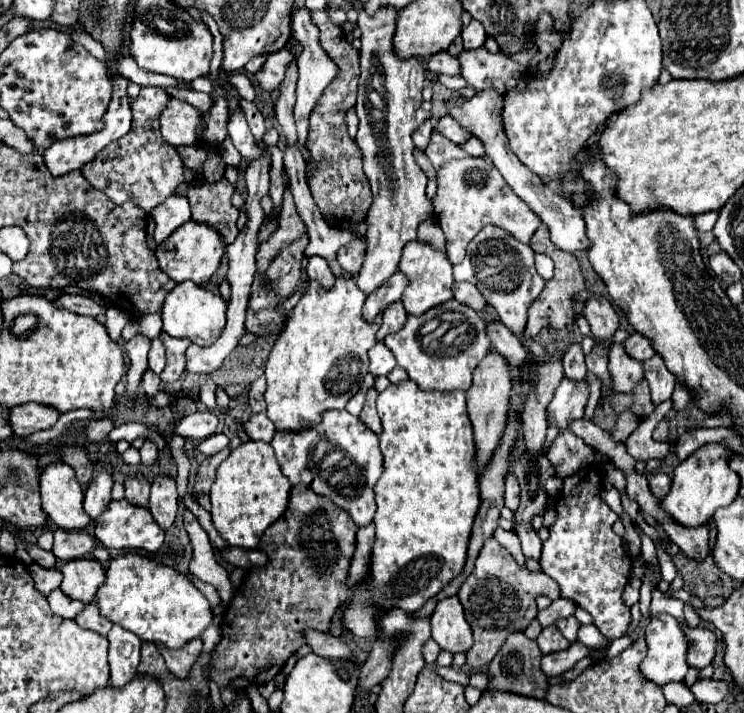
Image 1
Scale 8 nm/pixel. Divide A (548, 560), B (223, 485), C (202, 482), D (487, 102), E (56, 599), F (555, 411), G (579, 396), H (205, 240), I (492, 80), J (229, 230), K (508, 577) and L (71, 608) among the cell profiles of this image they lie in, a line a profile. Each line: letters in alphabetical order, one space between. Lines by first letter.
A
B
C
D
E L
F G
H
I
J
K

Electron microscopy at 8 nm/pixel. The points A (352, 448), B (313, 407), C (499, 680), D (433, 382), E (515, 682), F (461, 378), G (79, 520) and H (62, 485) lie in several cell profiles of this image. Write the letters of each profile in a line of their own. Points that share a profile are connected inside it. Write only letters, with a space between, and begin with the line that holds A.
A
B
C E
D F
G H

